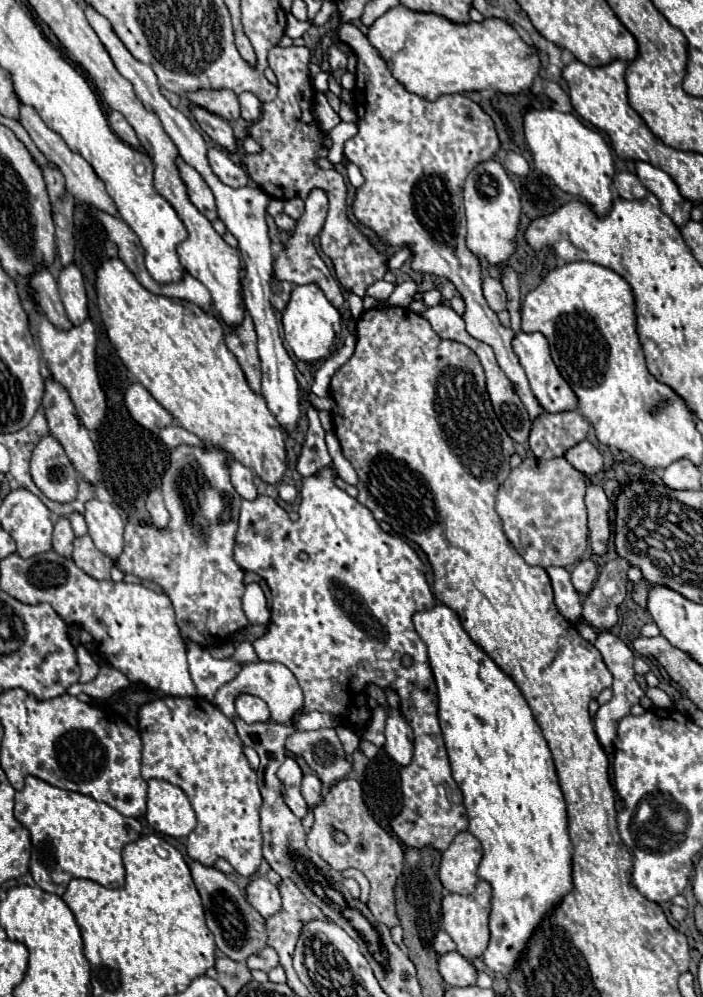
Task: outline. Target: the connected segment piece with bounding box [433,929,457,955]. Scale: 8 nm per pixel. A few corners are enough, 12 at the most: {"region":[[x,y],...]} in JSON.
{"region":[[443,929],[437,933],[433,947],[439,955],[455,951],[457,945]]}

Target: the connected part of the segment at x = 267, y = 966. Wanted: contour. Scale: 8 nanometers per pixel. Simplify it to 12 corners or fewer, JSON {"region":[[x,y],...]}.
{"region":[[265,947],[247,959],[249,969],[269,973],[279,965],[273,947]]}

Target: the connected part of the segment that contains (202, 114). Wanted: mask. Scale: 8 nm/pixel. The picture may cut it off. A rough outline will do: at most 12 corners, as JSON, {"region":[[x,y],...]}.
{"region":[[191,105],[199,127],[225,151],[237,149],[237,139],[225,119]]}

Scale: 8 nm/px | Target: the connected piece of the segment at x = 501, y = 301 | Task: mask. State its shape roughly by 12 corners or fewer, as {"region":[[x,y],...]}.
{"region":[[487,277],[483,295],[495,313],[507,309],[501,281]]}

